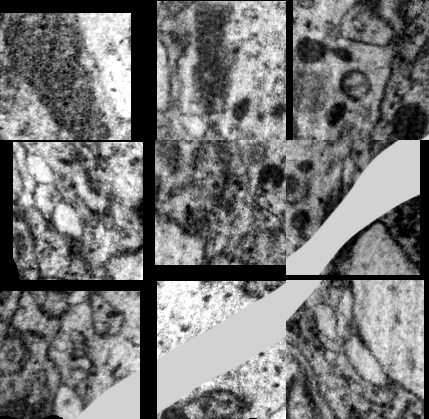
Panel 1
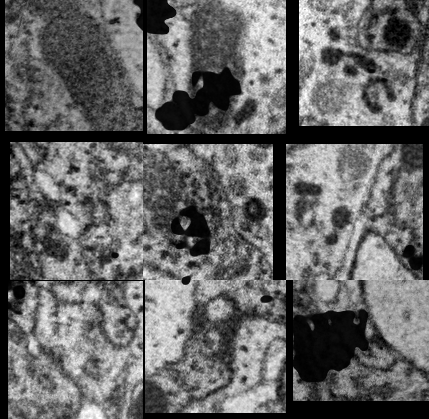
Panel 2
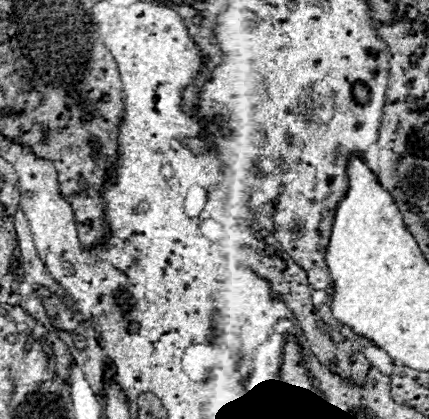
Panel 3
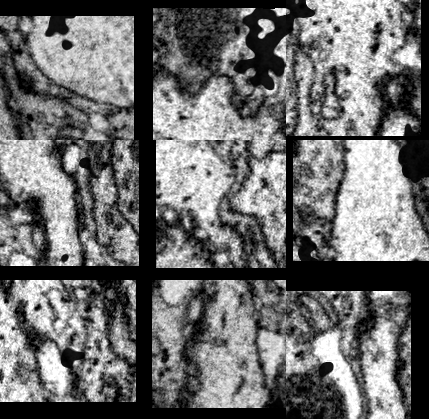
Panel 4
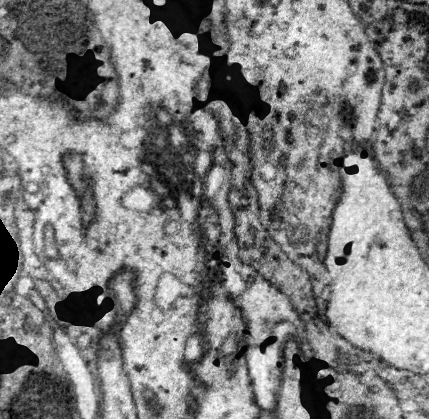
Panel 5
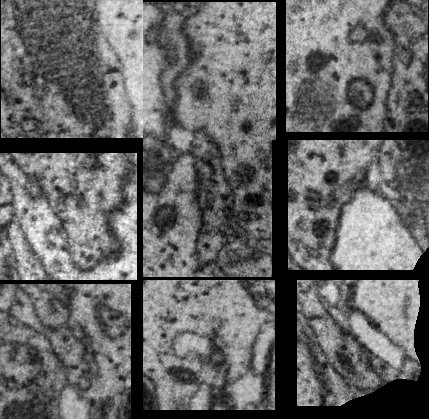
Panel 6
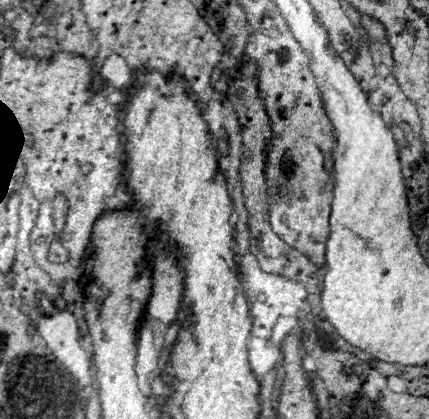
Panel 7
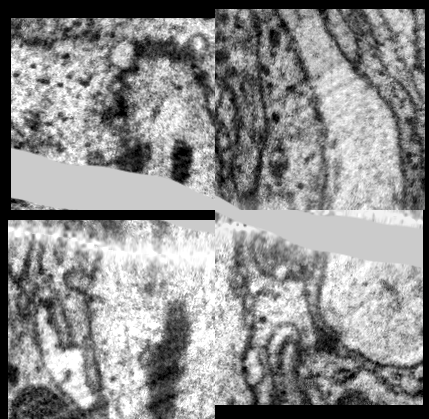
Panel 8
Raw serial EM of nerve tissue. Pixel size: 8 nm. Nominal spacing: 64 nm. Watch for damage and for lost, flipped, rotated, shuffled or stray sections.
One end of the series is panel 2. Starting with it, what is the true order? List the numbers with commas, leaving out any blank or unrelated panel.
2, 1, 6, 3, 5, 4, 7, 8

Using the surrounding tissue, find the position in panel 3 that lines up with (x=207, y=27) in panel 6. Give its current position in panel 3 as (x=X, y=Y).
(x=219, y=33)

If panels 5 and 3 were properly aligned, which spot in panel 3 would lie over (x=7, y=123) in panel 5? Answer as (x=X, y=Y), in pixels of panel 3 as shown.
(x=7, y=130)

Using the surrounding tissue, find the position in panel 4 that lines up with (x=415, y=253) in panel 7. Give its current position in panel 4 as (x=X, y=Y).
(x=422, y=235)

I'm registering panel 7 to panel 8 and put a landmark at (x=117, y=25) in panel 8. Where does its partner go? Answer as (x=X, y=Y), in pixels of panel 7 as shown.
(x=109, y=34)

